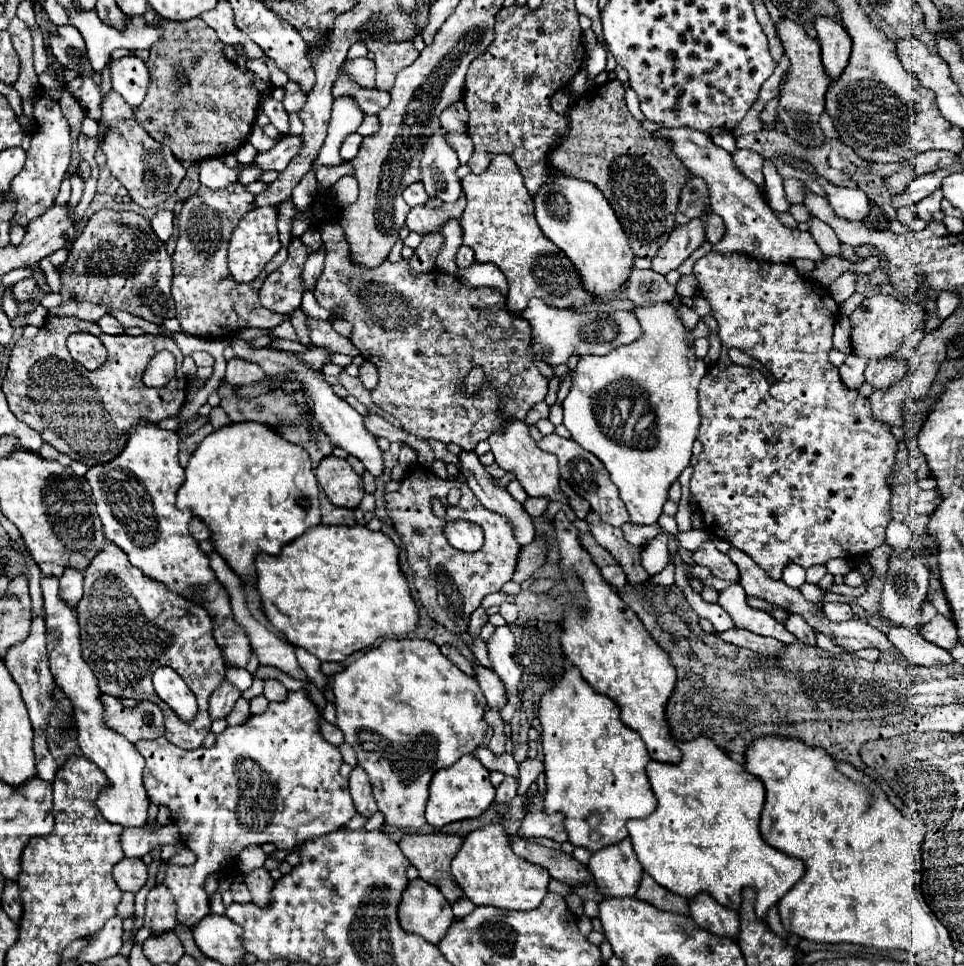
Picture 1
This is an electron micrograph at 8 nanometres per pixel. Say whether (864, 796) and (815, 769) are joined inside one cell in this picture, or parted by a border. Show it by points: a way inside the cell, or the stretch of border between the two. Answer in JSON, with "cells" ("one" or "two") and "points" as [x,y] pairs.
{"cells":"one","points":[[841,779]]}

